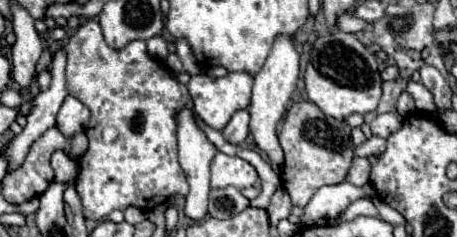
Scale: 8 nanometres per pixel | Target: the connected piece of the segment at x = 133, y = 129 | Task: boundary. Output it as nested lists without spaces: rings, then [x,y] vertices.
[[[96,19],[80,25],[64,45],[64,51],[68,57],[68,93],[78,97],[92,113],[86,127],[90,145],[88,151],[78,159],[76,175],[76,191],[80,195],[84,217],[92,221],[104,221],[114,209],[126,211],[128,207],[138,207],[142,211],[150,211],[162,205],[168,197],[186,195],[188,183],[178,163],[176,143],[176,113],[190,101],[186,85],[178,83],[162,63],[148,55],[144,41],[132,41],[120,51],[108,47]]]

